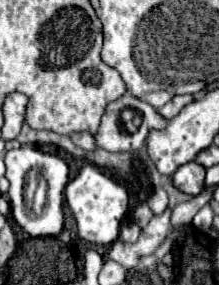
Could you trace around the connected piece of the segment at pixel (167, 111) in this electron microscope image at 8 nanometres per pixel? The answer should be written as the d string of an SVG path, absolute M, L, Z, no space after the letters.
M183 94L183 96L173 96L165 106L161 106L157 112L163 116L163 118L173 118L173 116L177 116L177 112L185 106L185 104L189 104L189 102L193 102L193 96L191 94Z

